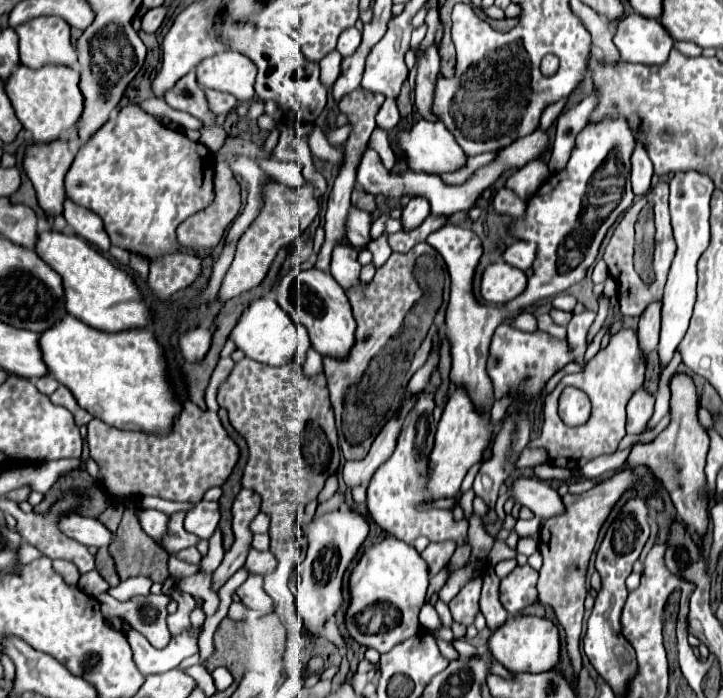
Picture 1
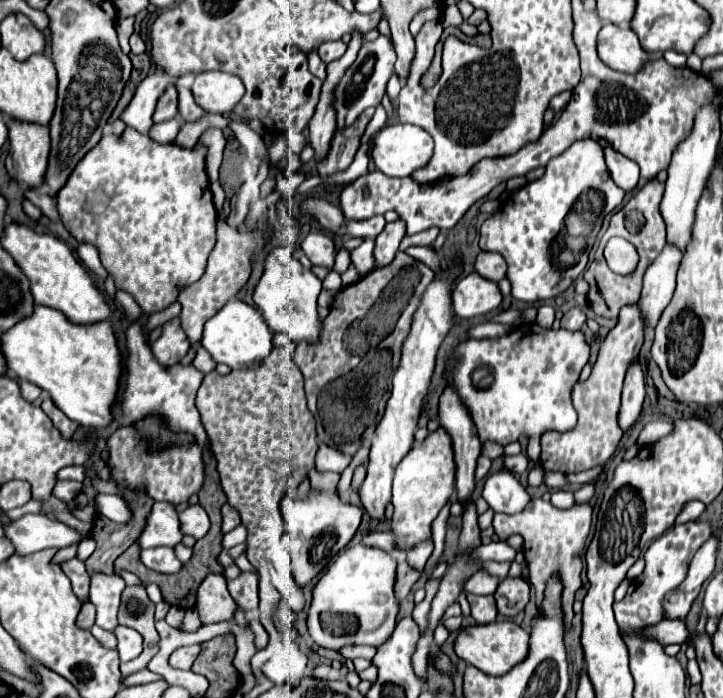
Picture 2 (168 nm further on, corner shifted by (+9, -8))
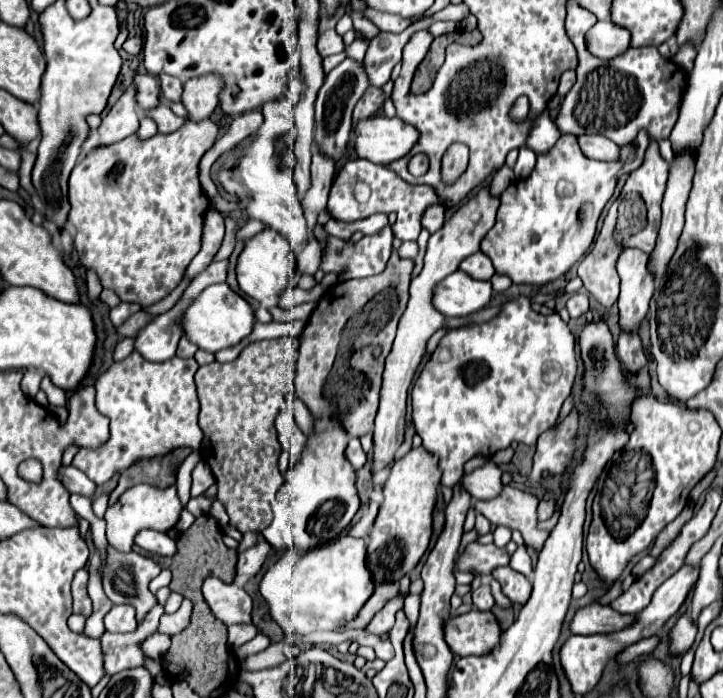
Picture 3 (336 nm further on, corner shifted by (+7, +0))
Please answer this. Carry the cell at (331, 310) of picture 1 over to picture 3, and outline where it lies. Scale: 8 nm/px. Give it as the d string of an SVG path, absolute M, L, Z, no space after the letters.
M265 229L263 233L251 237L243 249L243 253L237 259L237 281L243 293L257 301L265 299L281 299L285 291L291 287L293 279L297 277L297 259L291 253L291 243L287 237L279 235L277 231Z

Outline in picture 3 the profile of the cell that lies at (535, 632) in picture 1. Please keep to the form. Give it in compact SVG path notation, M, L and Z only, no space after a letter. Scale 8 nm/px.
M471 609L445 623L445 641L459 657L487 655L499 645L501 633L501 625L491 611Z

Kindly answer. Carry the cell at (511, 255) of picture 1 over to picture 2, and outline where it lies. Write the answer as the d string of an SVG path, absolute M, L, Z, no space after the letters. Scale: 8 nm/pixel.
M479 253L475 261L475 273L497 283L505 277L505 261L497 253Z

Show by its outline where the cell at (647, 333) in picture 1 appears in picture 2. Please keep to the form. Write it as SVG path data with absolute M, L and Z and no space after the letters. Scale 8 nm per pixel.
M667 243L663 251L657 255L657 259L645 269L643 275L643 289L639 307L645 315L647 327L655 327L657 319L661 317L661 311L667 307L673 287L675 287L675 273L681 263L681 251Z

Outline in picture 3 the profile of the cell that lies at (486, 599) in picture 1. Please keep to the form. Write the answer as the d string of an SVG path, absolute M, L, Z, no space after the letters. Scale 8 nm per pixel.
M479 585L479 587L471 593L471 597L473 597L473 605L475 605L479 611L489 611L489 609L495 605L495 599L493 599L493 595L491 595L491 591L489 591L489 585Z

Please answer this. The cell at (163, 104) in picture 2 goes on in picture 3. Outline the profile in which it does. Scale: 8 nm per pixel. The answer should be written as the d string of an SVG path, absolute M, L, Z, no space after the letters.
M135 75L133 79L137 83L137 101L139 101L139 107L143 111L149 111L149 109L155 109L161 101L161 87L159 87L159 81L155 75Z

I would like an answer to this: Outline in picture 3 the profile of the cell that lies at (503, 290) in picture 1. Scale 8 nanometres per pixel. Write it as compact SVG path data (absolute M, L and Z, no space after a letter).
M455 271L437 285L433 303L447 317L467 317L483 309L491 301L491 295L491 281L477 281L465 271Z

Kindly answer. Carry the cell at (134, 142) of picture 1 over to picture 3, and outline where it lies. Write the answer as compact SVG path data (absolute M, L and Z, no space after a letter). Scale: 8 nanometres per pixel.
M185 121L181 129L169 135L157 133L151 139L131 135L111 147L93 147L71 171L69 177L69 223L75 227L75 249L81 263L95 269L101 285L113 289L121 301L151 307L167 297L183 279L191 259L201 251L203 219L209 209L209 197L201 189L199 161L219 135L217 123Z

